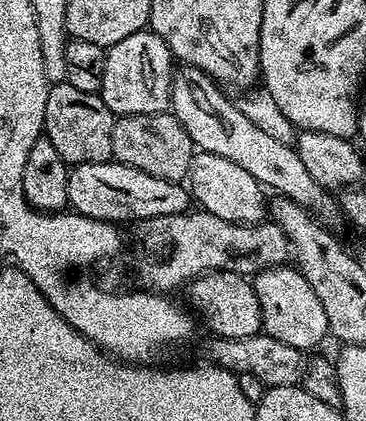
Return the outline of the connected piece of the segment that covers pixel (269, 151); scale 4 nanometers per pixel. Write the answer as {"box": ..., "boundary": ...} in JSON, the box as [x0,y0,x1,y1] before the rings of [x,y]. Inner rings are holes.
{"box":[171,64,339,223],"boundary":[[[182,64],[173,74],[173,96],[171,98],[171,112],[174,117],[187,127],[187,135],[191,135],[194,146],[202,153],[211,155],[223,155],[223,159],[231,159],[231,163],[236,163],[243,167],[243,171],[248,171],[253,178],[263,187],[268,187],[274,194],[288,197],[296,205],[302,205],[310,213],[316,215],[322,222],[333,223],[339,217],[339,201],[330,190],[324,189],[311,177],[307,167],[303,167],[303,159],[299,159],[296,148],[285,141],[280,141],[273,133],[268,133],[261,125],[256,125],[243,110],[237,109],[237,105],[231,98],[225,97],[226,90],[218,82],[214,81],[201,69],[196,69],[193,65]]]}

